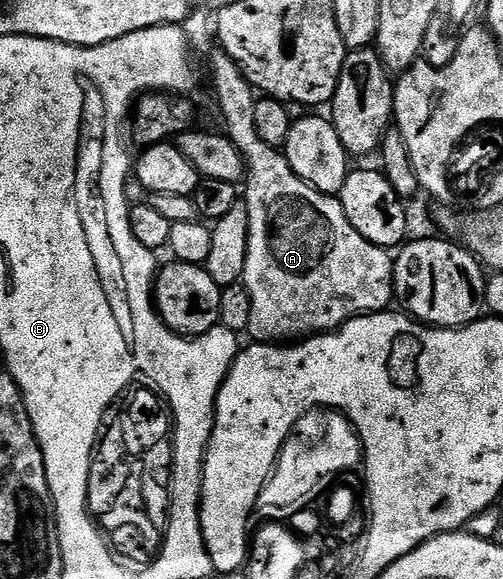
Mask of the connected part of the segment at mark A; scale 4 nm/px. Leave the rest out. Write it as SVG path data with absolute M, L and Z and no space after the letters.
M215 50L211 56L211 84L215 87L215 96L219 99L219 108L223 111L223 124L225 134L237 146L237 150L243 156L245 165L245 203L247 206L247 217L249 218L249 250L245 258L245 270L243 271L242 283L249 290L249 298L253 298L253 314L249 317L249 326L246 335L255 342L287 342L292 338L310 338L316 334L333 332L336 328L346 324L354 316L366 316L373 312L381 312L392 307L395 300L395 261L392 253L386 248L377 246L369 242L345 218L345 210L341 202L334 196L326 196L325 193L317 191L313 186L309 186L300 176L289 166L286 155L280 149L269 146L269 142L264 142L261 134L257 134L257 99L256 89L251 87L251 83L243 77L243 71L239 69L239 63L229 54L222 50Z

